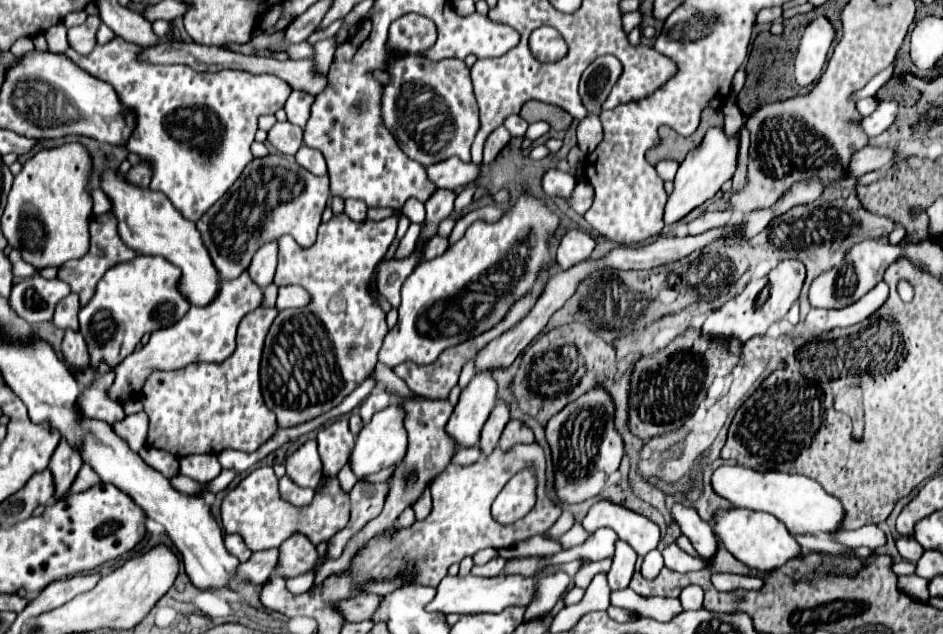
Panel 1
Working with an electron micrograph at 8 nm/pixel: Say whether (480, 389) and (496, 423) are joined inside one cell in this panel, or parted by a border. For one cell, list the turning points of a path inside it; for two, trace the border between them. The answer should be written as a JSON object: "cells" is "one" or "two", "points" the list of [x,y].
{"cells":"two","points":[[478,445],[482,428],[485,426],[487,419],[489,419],[489,415],[495,408],[496,403]]}

